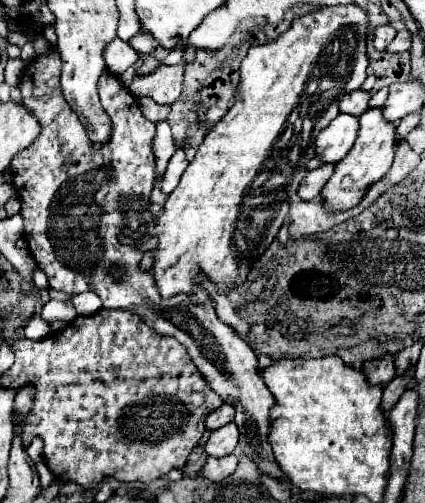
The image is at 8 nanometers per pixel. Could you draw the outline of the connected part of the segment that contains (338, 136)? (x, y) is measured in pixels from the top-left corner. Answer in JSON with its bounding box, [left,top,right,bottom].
[314,115,358,163]

